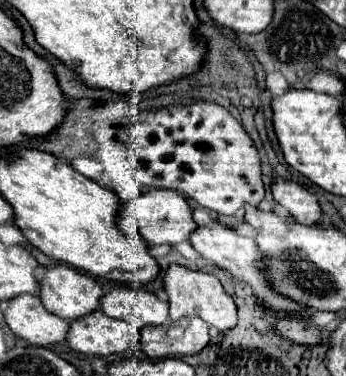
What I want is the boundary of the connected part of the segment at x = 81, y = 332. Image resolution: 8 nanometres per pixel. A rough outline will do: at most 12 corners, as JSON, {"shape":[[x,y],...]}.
{"shape":[[95,310],[69,322],[67,342],[87,356],[129,348],[127,322]]}

